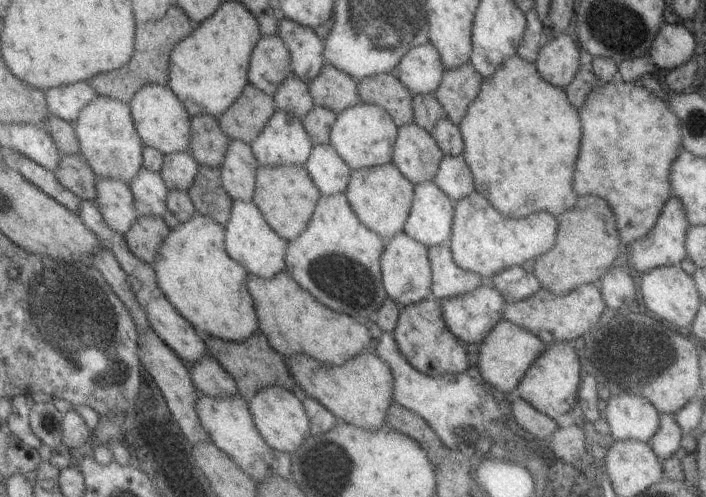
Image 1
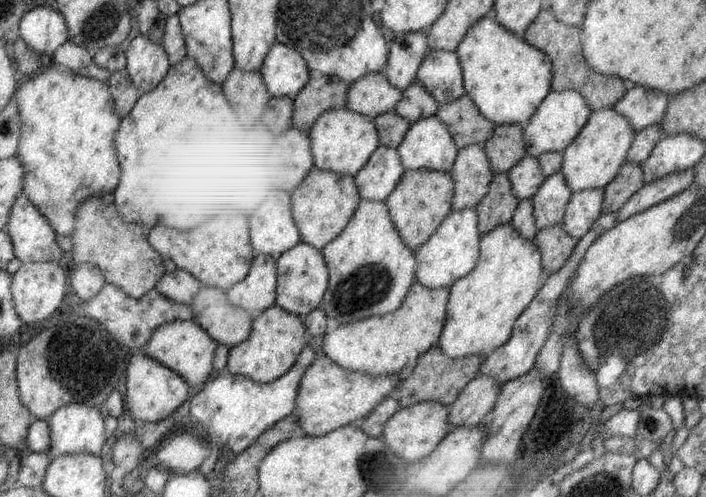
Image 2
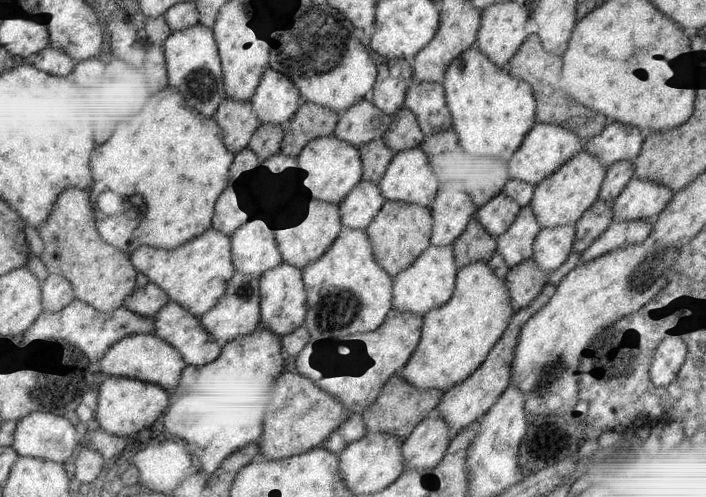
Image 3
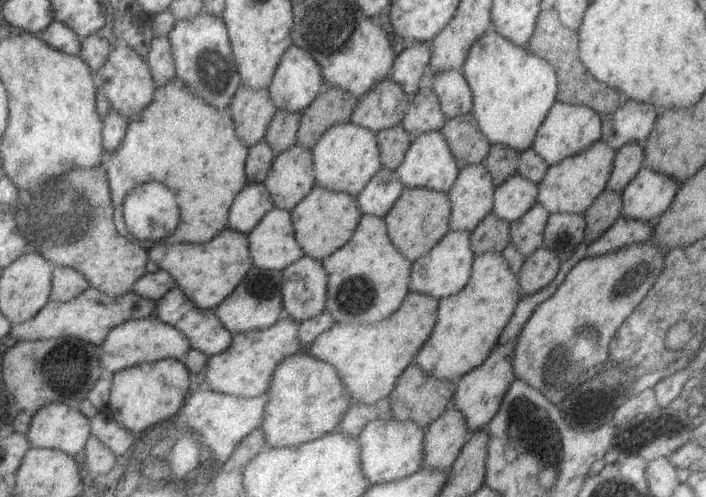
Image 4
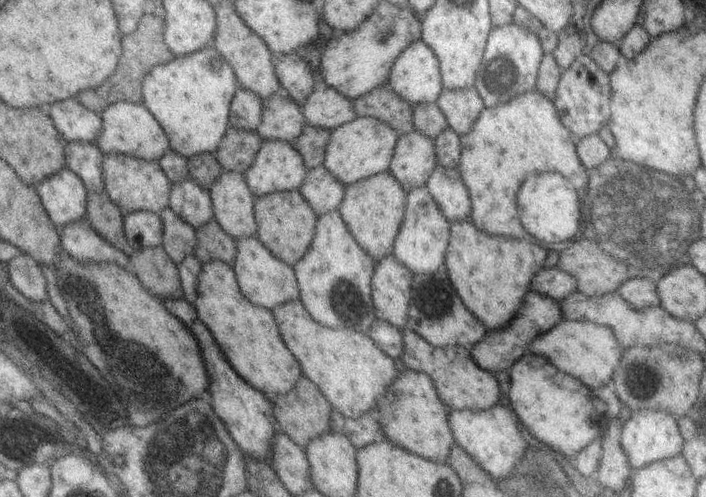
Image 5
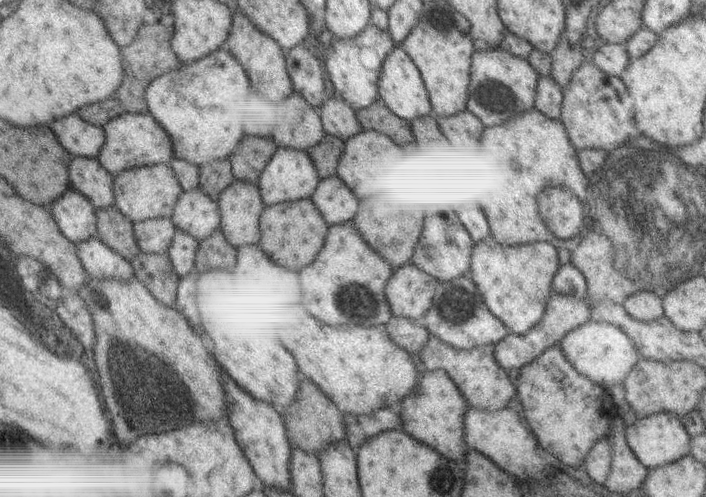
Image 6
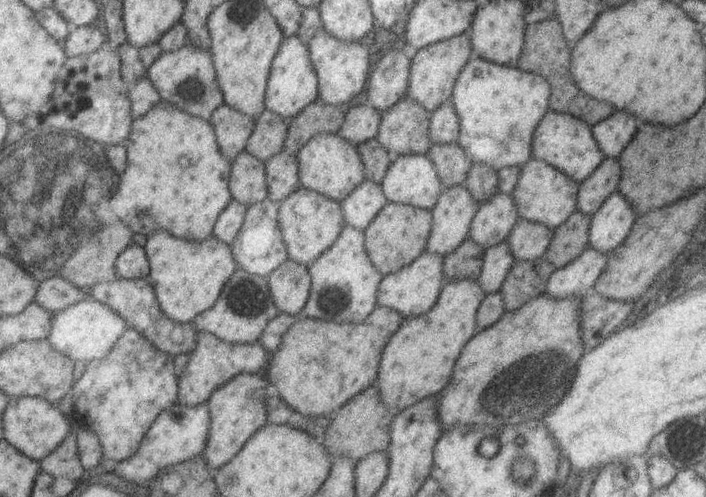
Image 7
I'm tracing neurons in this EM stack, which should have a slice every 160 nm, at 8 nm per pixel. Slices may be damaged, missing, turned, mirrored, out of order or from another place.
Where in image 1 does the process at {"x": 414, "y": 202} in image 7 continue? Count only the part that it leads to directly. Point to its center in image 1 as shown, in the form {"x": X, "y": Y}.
{"x": 283, "y": 141}

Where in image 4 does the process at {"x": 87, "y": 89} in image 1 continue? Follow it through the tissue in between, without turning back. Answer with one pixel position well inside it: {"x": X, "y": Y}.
{"x": 631, "y": 123}

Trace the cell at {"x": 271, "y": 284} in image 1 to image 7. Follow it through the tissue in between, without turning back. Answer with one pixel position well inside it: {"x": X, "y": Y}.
{"x": 320, "y": 365}

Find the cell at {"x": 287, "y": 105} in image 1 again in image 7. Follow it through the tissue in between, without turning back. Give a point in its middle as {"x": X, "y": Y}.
{"x": 403, "y": 128}

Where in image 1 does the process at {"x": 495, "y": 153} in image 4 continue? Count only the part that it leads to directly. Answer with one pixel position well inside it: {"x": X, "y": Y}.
{"x": 208, "y": 143}

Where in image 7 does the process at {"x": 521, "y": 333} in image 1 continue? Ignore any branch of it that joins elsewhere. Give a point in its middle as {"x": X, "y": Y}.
{"x": 84, "y": 332}

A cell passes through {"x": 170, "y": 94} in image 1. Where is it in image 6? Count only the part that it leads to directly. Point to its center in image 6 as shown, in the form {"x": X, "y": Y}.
{"x": 134, "y": 140}

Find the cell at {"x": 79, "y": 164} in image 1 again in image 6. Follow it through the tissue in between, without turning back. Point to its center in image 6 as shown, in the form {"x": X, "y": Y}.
{"x": 112, "y": 226}

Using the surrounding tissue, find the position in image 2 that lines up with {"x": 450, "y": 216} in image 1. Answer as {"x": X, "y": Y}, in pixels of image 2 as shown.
{"x": 254, "y": 218}

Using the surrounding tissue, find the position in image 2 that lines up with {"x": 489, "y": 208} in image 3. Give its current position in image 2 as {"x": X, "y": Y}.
{"x": 511, "y": 181}

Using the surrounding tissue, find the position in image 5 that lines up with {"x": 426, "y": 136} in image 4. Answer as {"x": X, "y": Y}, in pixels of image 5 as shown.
{"x": 275, "y": 136}

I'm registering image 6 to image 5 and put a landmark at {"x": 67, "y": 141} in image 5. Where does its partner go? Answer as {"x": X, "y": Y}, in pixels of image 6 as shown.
{"x": 65, "y": 150}

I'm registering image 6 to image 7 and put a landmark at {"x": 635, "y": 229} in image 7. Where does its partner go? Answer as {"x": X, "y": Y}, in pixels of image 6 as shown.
{"x": 63, "y": 234}

